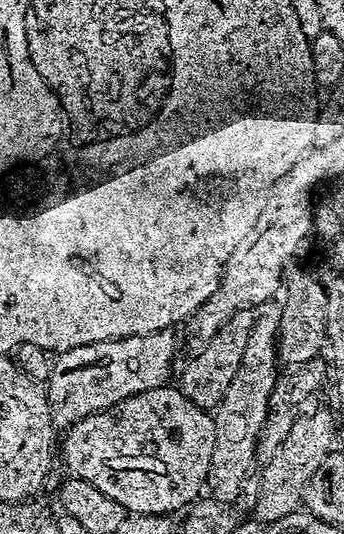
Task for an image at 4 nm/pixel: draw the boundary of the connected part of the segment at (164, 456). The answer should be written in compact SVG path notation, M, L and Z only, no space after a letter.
M165 387L162 389L151 389L150 391L142 391L138 395L134 395L130 399L122 399L117 405L111 405L109 409L104 409L101 413L91 413L86 415L80 421L71 422L67 426L68 429L64 433L64 442L60 445L60 453L64 456L64 465L67 471L73 477L81 477L86 483L90 483L94 487L98 487L98 491L102 491L102 495L106 495L110 499L114 499L114 503L118 503L129 514L132 515L172 515L175 509L183 510L185 507L192 505L194 501L201 496L200 488L205 488L208 472L210 471L210 463L214 453L214 423L212 422L213 414L211 412L199 409L192 402L180 393L179 388Z

